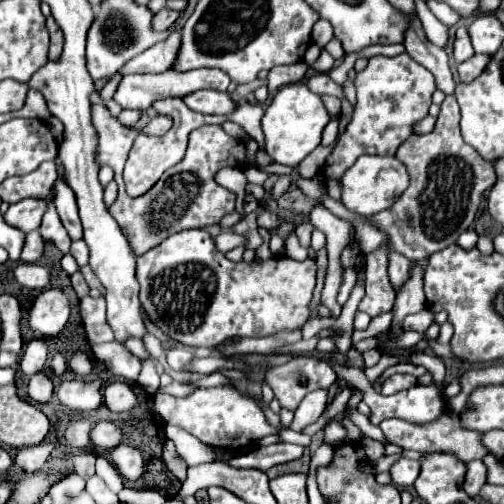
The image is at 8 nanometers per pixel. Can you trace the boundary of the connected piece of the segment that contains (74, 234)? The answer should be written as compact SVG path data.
M57 177L55 181L55 205L57 205L57 213L65 225L65 229L69 231L71 239L77 241L81 239L81 219L77 215L77 203L75 203L75 193L69 189L69 185Z

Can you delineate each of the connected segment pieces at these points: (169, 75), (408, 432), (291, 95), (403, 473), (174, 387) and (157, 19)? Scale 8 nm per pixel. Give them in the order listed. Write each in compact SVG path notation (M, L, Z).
M193 69L193 71L163 71L157 75L125 75L117 93L113 95L113 99L123 107L123 109L149 109L153 105L155 99L165 99L165 97L185 97L193 91L199 89L215 89L215 91L227 91L231 79L227 73L217 71L217 69Z
M445 413L441 415L435 423L425 423L425 425L413 425L401 419L387 419L379 423L379 429L383 431L387 443L399 445L401 449L413 449L413 451L451 451L455 453L461 461L469 463L473 459L483 459L487 455L487 447L481 443L483 433L479 431L467 431L461 425L461 419L457 413Z
M291 83L281 87L261 121L267 139L265 149L269 157L281 165L289 165L289 167L299 165L321 143L321 133L329 123L329 119L331 117L323 105L321 95L309 91L305 83Z
M399 459L391 465L389 469L391 481L395 487L399 489L407 489L415 483L415 477L419 475L419 461L411 461L411 459Z
M173 381L169 387L165 387L165 389L161 389L161 391L163 391L163 393L169 393L169 395L173 395L173 397L185 397L185 395L193 393L195 387L187 387L185 383L177 383L177 381Z
M163 9L163 11L155 13L155 17L153 17L155 31L167 31L175 23L177 17L179 17L179 13L177 11L169 11L169 9Z

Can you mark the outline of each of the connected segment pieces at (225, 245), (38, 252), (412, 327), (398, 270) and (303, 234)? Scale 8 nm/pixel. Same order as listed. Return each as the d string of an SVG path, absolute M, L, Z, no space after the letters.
M221 233L217 239L215 239L215 243L217 243L217 249L219 251L223 251L223 253L227 253L227 251L231 251L231 249L235 249L235 247L241 247L241 245L245 245L247 243L247 239L243 237L243 235L237 235L237 233Z
M31 231L25 235L25 247L21 253L21 261L23 263L37 263L43 255L43 237L39 235L39 231Z
M427 311L427 315L413 315L413 317L407 317L403 321L403 329L405 331L417 331L417 333L425 333L427 327L435 321L435 313L433 311Z
M397 253L389 255L389 279L395 291L403 287L403 281L407 281L409 269L411 269L411 261L407 257L397 255Z
M305 221L305 223L301 223L301 225L295 227L295 233L297 233L297 237L299 237L299 241L301 241L303 247L309 247L309 239L311 239L313 229L315 229L315 227L313 227L311 221Z

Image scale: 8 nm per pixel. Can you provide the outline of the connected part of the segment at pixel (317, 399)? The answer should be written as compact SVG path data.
M317 389L317 391L313 391L313 393L309 393L303 401L301 401L301 405L299 405L299 409L295 411L295 419L293 419L293 423L291 423L288 427L281 426L281 428L290 428L293 431L301 431L303 427L307 427L309 423L315 423L317 419L319 419L319 415L325 411L325 407L327 407L327 389Z

